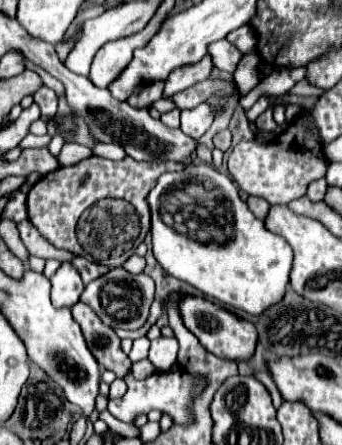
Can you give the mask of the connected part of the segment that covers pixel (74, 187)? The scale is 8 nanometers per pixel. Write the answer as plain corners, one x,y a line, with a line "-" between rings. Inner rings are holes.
91,155
71,167
59,167
57,171
41,177
31,187
31,191
27,195
29,221
55,247
67,249
75,255
83,255
81,245
77,243
77,237
75,237
75,225
77,225
81,211
85,211
85,207
89,207
89,203
95,203
97,199
105,199
105,195
121,195
121,199
129,199
129,203
133,203
135,211
139,211
139,215
141,215
141,241
143,241
143,237
151,229
149,203
147,203
145,195
149,195
149,191
153,189
153,183
157,183
157,179
163,173
181,171
181,169
185,169
185,165
173,163
173,161
165,161
165,163
135,161
129,155
121,161
109,161
109,159

